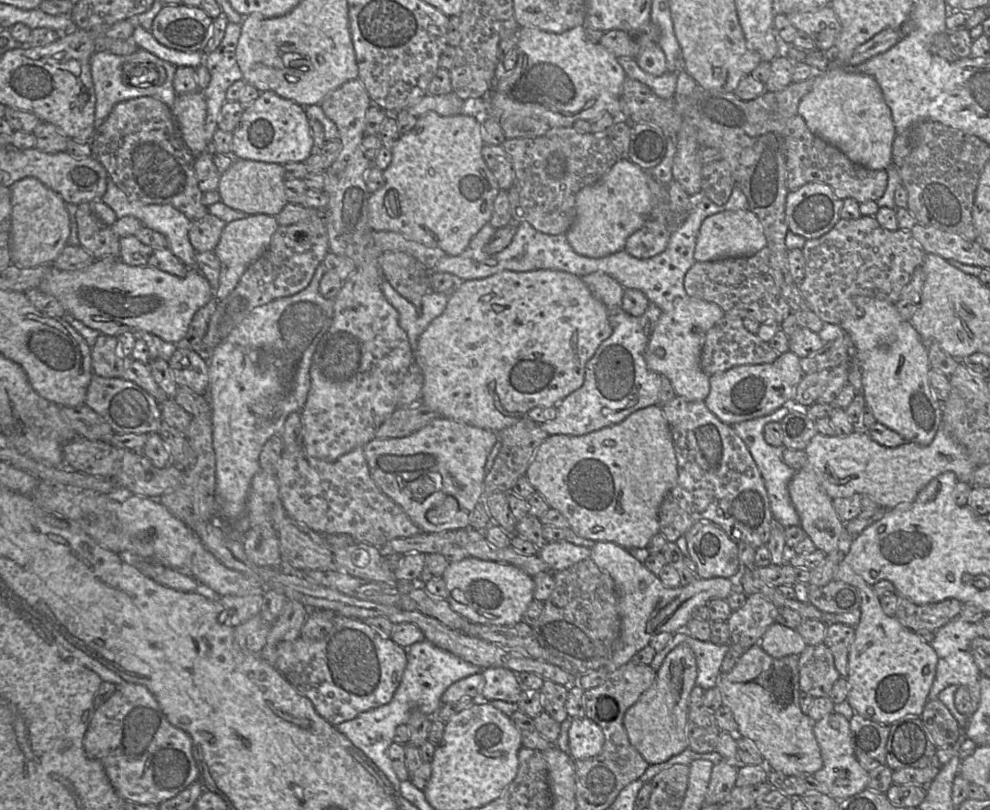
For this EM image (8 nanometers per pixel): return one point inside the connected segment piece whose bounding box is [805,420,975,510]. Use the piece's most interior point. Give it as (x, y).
(856, 464)

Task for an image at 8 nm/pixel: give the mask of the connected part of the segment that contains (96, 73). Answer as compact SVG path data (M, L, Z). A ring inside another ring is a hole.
M138 48L134 53L129 55L118 55L106 51L95 52L90 58L90 67L92 81L94 84L94 91L96 95L94 121L95 131L105 121L114 106L119 102L136 97L151 96L161 100L170 108L172 108L174 104L177 94L174 90L173 81L177 67L171 64L170 62L160 59L159 57L145 49ZM127 63L153 63L156 65L163 66L167 74L166 80L161 85L143 85L139 84L138 80L136 79L131 79L130 82L128 82L126 81L124 67Z

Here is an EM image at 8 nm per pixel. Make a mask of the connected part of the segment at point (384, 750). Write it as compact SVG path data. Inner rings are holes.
M427 639L416 642L404 650L407 665L401 682L392 699L385 705L360 713L357 717L336 725L336 729L345 735L386 775L396 790L400 790L401 781L392 768L388 757L388 748L393 743L396 728L406 724L413 710L420 710L429 717L434 717L442 706L441 697L446 689L463 678L481 673L482 668L464 661L451 652L443 650Z

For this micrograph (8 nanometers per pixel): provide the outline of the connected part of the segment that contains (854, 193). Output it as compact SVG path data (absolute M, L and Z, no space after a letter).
M799 114L787 122L785 140L787 149L786 185L789 191L795 191L810 182L825 183L832 188L839 199L852 198L859 204L877 201L885 193L888 184L887 169L871 170L853 163L838 148L815 136Z

